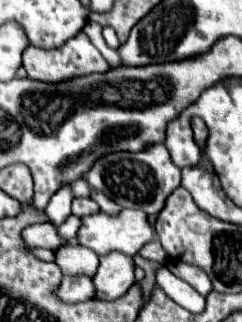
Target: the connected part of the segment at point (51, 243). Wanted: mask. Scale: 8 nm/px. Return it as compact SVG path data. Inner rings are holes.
M50 223L34 224L22 231L24 242L30 247L46 248L53 251L66 246L67 241L61 239L55 226Z

